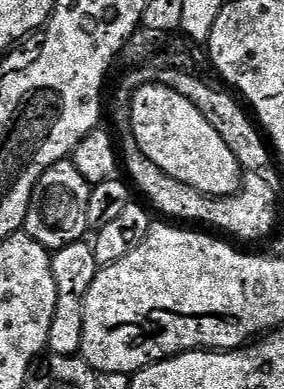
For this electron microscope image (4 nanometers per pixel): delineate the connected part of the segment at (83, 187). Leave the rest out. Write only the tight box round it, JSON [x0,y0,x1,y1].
[22,160,92,252]

